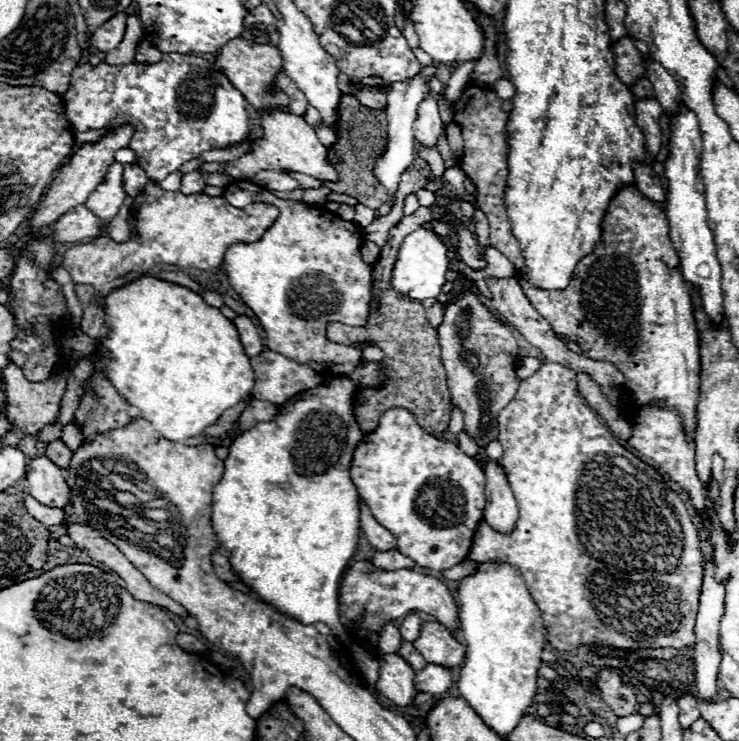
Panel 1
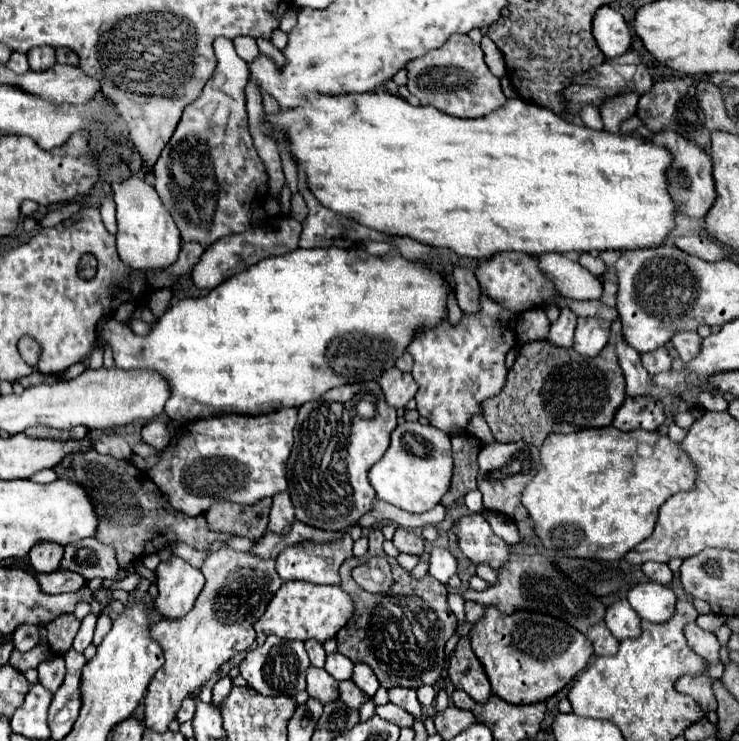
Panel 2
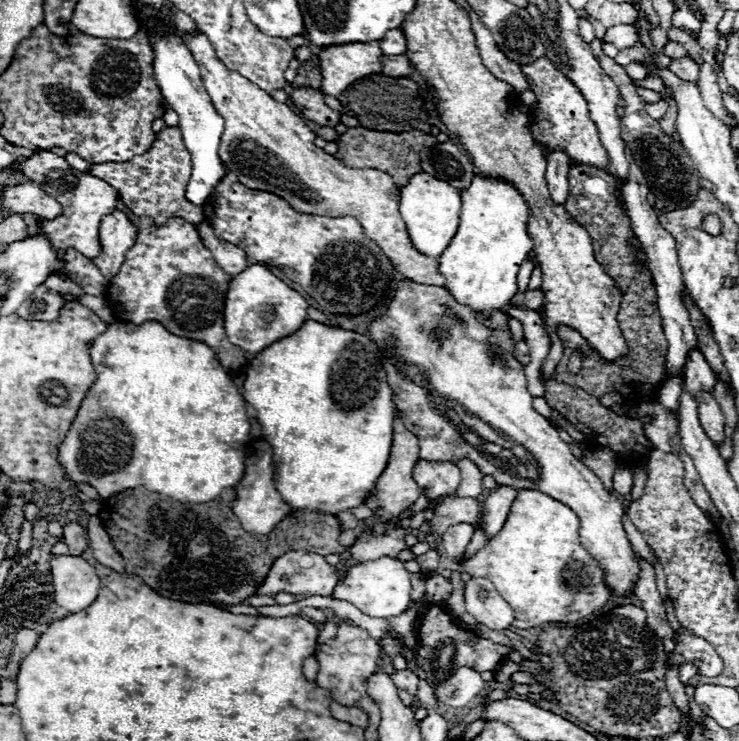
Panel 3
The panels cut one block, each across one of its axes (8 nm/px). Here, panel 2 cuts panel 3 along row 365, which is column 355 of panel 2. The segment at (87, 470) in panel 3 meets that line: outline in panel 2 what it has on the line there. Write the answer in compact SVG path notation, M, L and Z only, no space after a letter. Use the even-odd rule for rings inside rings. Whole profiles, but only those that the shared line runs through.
M366 92L366 94L342 94L342 96L326 96L326 94L308 94L308 102L300 108L294 108L294 110L288 110L288 112L280 112L276 116L266 116L266 122L268 126L280 126L286 130L288 138L292 140L292 154L294 158L298 160L298 164L304 166L306 170L306 176L308 176L308 186L310 190L314 192L316 198L320 198L322 204L326 204L326 208L342 214L342 216L348 216L348 218L354 218L356 222L362 222L364 226L370 226L378 232L384 232L384 234L400 234L400 236L410 236L410 238L416 238L424 244L432 244L432 246L448 246L452 248L456 254L460 256L470 256L470 258L486 258L486 256L492 256L494 252L502 252L502 250L516 250L516 252L526 252L526 254L542 254L542 252L560 252L560 254L566 254L566 252L602 252L602 250L642 250L642 248L656 248L656 246L662 246L666 242L666 238L670 236L670 232L676 228L676 202L672 200L670 196L670 190L668 190L668 170L672 166L672 154L668 148L664 146L658 146L654 144L652 140L648 138L638 138L634 134L612 134L608 130L592 130L588 126L576 126L572 122L568 122L566 118L554 114L552 110L546 110L542 106L536 106L536 104L526 104L524 100L520 98L514 98L514 100L508 100L500 110L488 114L488 116L482 116L482 118L474 118L474 120L464 120L464 118L456 118L456 116L446 116L444 112L440 112L438 108L434 106L412 106L408 104L406 100L390 94L390 92Z

